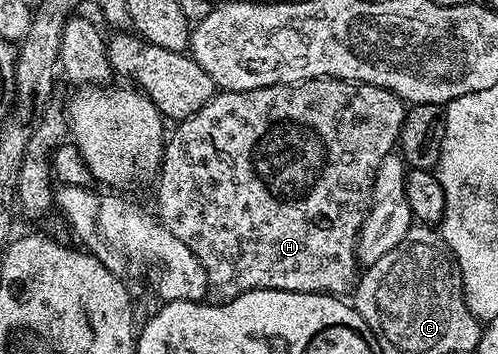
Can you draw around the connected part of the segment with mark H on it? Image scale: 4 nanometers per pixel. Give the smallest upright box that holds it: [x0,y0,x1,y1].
[157,78,407,296]

